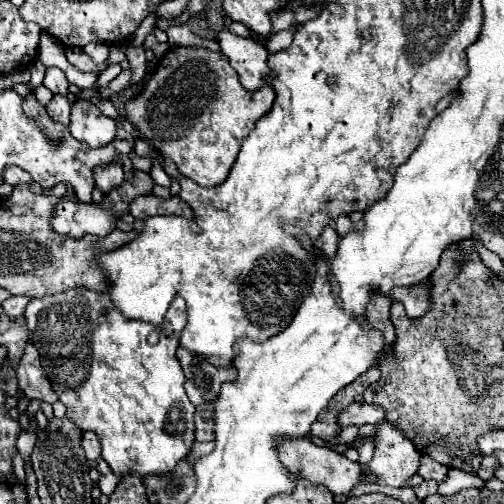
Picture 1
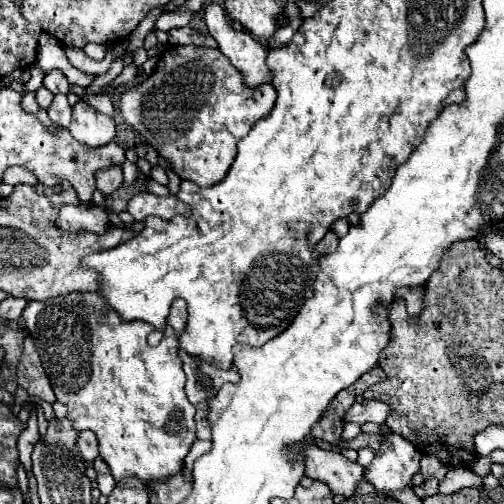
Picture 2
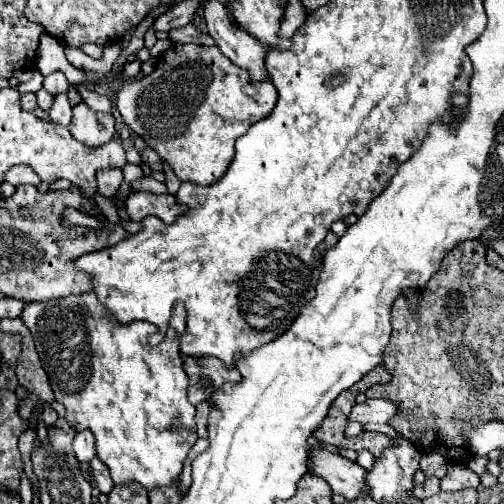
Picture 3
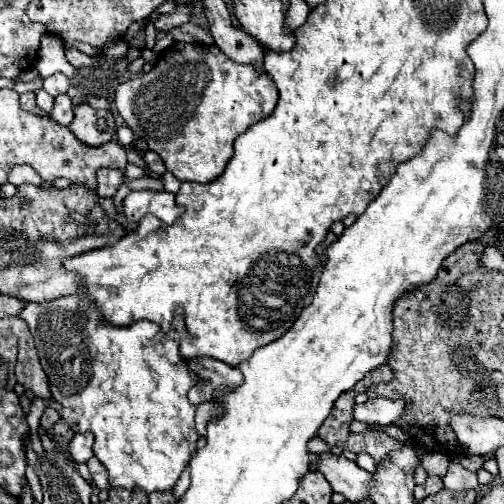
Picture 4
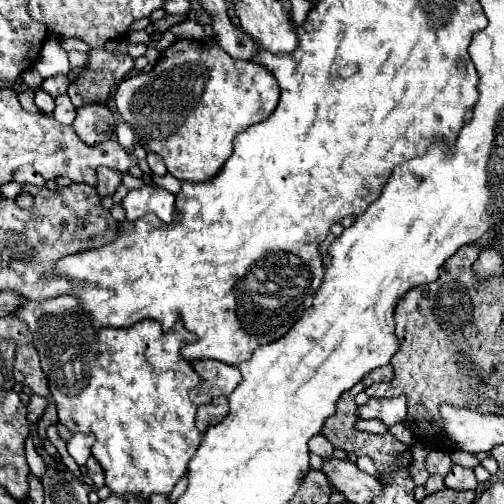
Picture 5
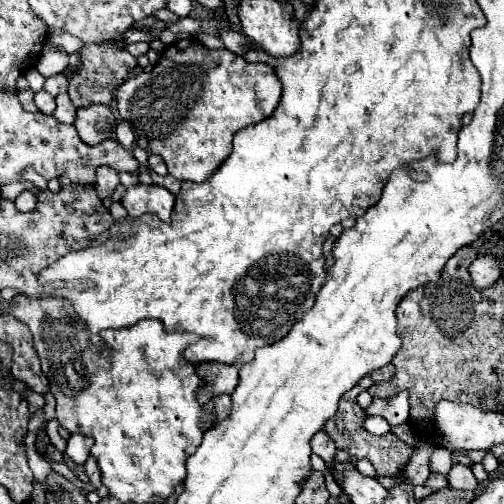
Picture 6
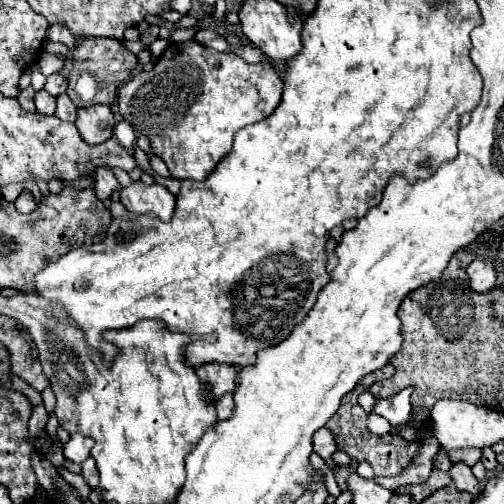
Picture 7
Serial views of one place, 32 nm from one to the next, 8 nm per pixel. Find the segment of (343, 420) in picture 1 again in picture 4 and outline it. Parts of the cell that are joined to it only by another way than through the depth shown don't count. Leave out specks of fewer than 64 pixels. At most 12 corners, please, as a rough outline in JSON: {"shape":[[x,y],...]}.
{"shape":[[368,398],[352,418],[366,424],[392,424],[404,400]]}

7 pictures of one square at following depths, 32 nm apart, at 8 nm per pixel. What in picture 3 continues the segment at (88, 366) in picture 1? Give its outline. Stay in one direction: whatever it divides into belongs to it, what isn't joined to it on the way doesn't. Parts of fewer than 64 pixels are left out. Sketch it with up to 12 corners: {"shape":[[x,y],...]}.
{"shape":[[94,292],[20,318],[114,484],[178,478],[198,440],[184,304],[120,324]]}

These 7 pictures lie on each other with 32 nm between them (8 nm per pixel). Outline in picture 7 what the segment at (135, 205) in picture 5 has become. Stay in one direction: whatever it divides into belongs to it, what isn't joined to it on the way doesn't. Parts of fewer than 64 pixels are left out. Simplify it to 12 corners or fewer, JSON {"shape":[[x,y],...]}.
{"shape":[[132,182],[120,202],[134,214],[172,218],[176,198],[164,186]]}

